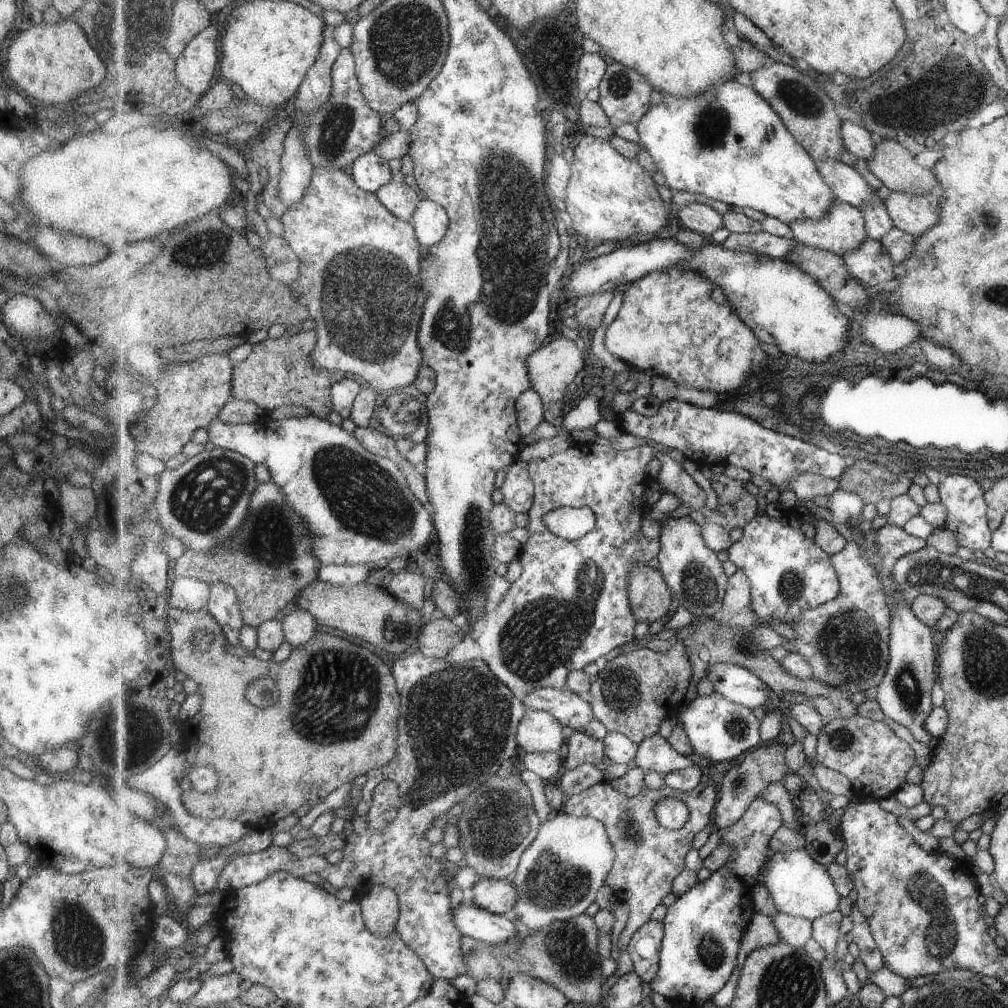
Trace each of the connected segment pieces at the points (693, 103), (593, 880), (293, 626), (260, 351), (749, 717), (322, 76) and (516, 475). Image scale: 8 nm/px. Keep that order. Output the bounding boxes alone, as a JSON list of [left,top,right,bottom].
[[635,81,836,224],[509,810,616,930],[282,607,317,647],[232,331,334,419],[675,691,763,761],[292,26,345,113],[500,458,536,514]]

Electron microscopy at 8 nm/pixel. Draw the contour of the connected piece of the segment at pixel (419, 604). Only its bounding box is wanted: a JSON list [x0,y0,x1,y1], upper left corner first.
[387,571,427,611]

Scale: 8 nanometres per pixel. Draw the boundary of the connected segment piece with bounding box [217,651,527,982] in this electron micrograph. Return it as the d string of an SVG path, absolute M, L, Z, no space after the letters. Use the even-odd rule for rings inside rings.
M410 651L405 658L395 661L392 672L402 699L397 753L391 763L373 769L366 775L362 796L351 817L354 833L346 838L347 847L342 852L342 859L337 864L331 864L316 855L297 859L287 847L271 845L258 853L238 855L231 860L219 874L217 888L225 893L233 892L262 882L279 872L295 877L317 874L337 889L349 887L359 898L374 885L387 886L395 890L400 898L400 920L396 932L421 956L435 978L452 982L457 976L469 973L469 968L461 945L463 935L454 922L450 891L447 889L449 877L443 877L443 866L429 856L431 842L425 838L425 832L434 826L437 816L446 814L456 804L463 804L474 789L497 775L505 760L510 761L517 754L519 745L516 735L527 710L522 698L500 682L483 660L465 661L455 666L442 659ZM384 781L392 781L399 786L404 804L397 817L388 823L386 830L377 831L370 826L368 816L374 804L375 792Z

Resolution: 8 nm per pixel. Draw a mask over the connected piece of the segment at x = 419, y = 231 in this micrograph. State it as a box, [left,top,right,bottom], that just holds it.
[410,199,450,247]

